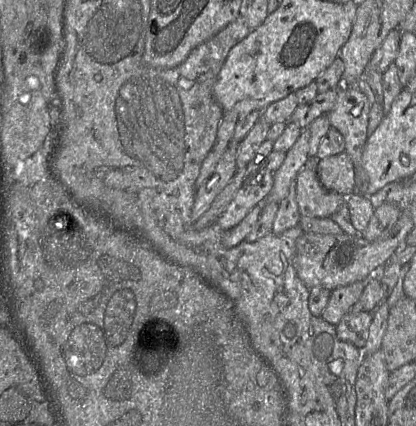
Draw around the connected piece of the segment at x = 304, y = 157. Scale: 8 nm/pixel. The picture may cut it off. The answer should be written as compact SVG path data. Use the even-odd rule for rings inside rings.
M302 129L296 142L286 152L285 158L275 174L273 186L264 202L279 203L287 196L292 181L296 180L298 173L308 160L309 140L308 129Z

